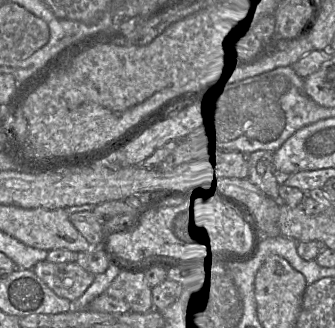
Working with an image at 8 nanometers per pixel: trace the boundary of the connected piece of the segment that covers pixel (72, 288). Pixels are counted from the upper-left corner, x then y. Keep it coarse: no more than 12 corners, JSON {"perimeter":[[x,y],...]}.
{"perimeter":[[44,260],[32,271],[57,296],[71,302],[95,277],[76,262]]}

